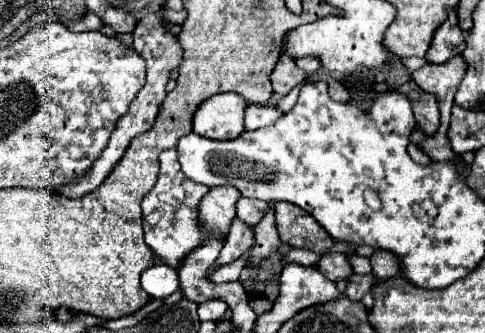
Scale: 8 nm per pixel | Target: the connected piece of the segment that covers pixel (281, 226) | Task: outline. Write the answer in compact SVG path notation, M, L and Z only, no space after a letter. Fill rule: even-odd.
M276 202L274 218L278 236L286 246L324 254L334 244L334 240L326 234L326 230L322 230L322 226L318 226L318 222L314 222L310 214L290 202Z

